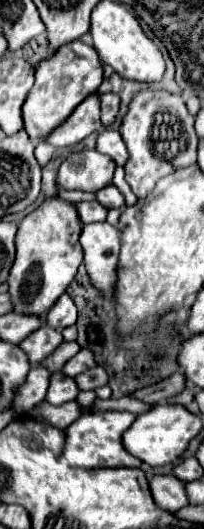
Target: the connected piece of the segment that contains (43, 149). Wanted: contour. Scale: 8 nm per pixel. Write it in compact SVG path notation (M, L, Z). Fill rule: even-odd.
M41 142L34 150L34 156L39 165L43 167L52 158L51 152L53 151L51 145L45 142Z

